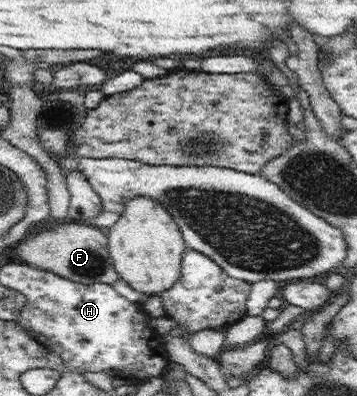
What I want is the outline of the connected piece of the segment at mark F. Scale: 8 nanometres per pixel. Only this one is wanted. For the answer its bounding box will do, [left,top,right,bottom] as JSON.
[16,223,119,285]

